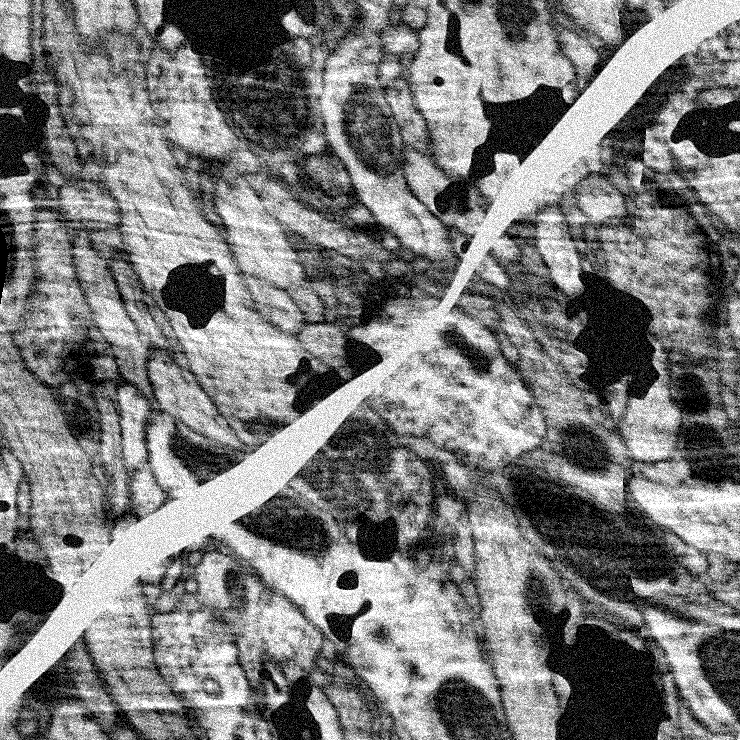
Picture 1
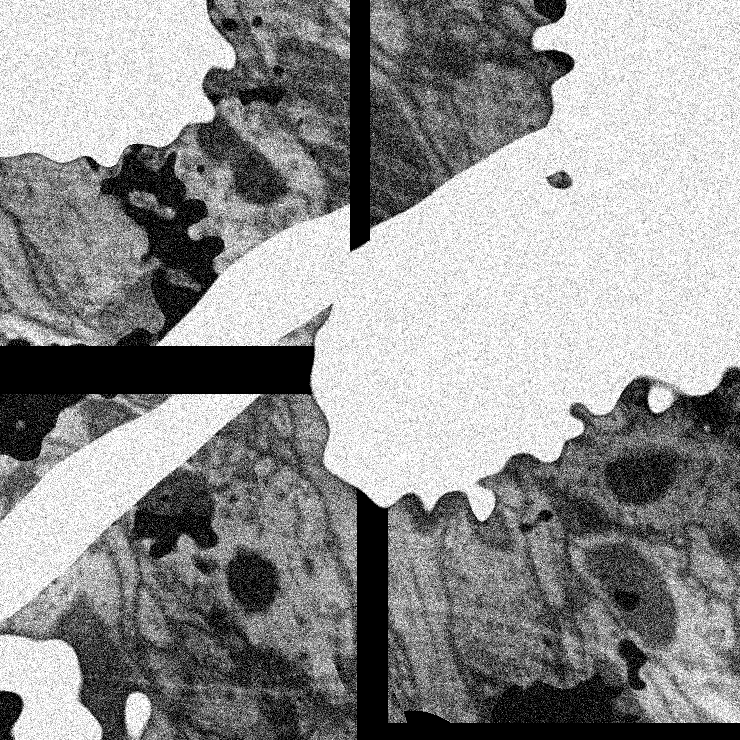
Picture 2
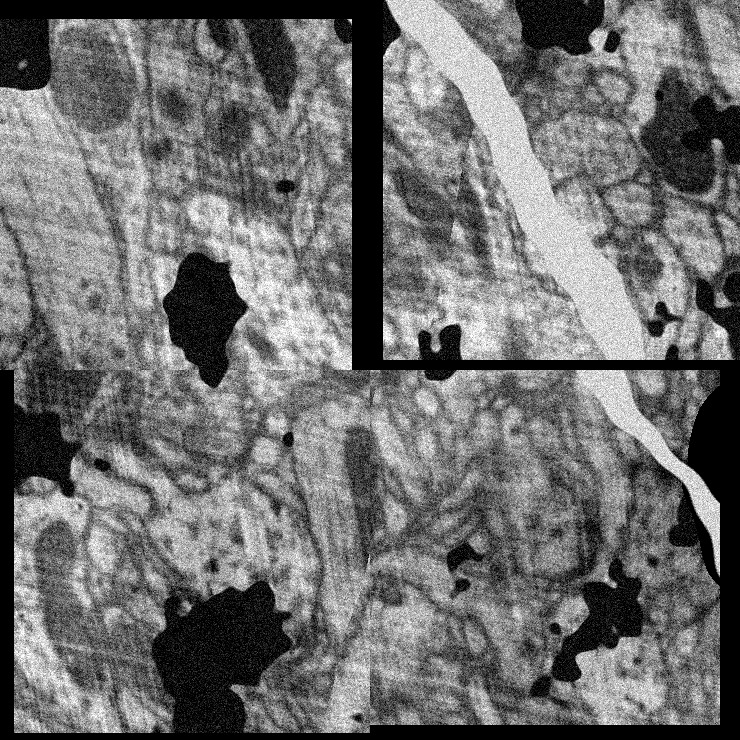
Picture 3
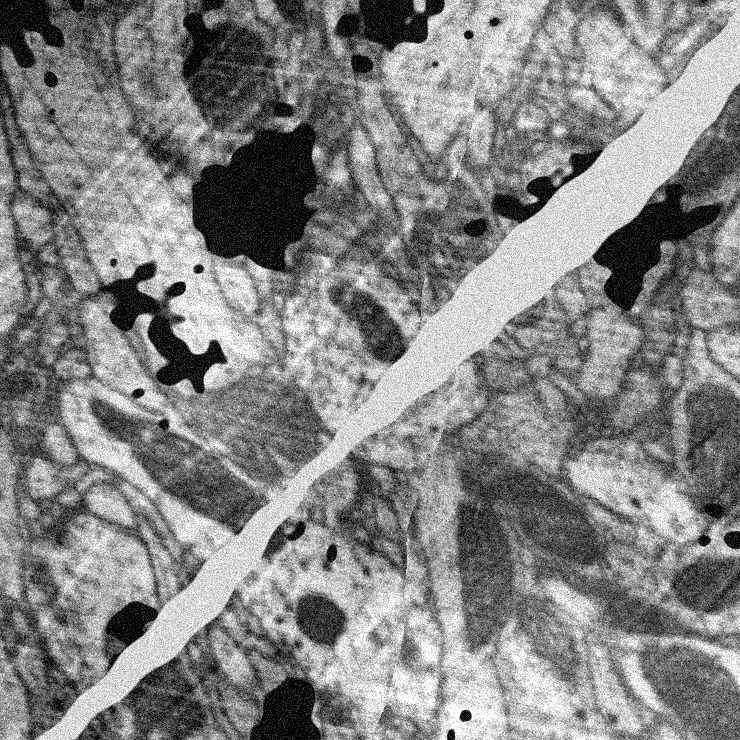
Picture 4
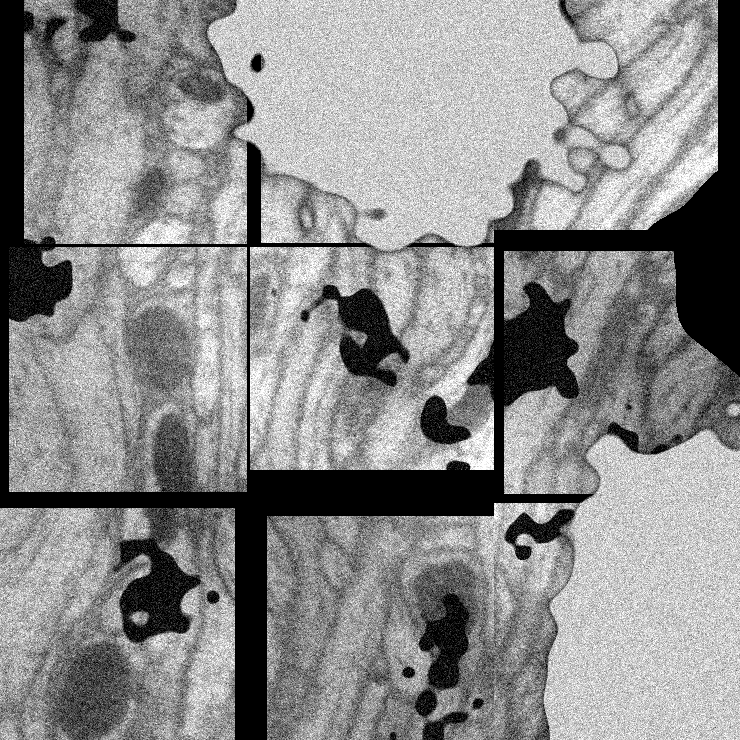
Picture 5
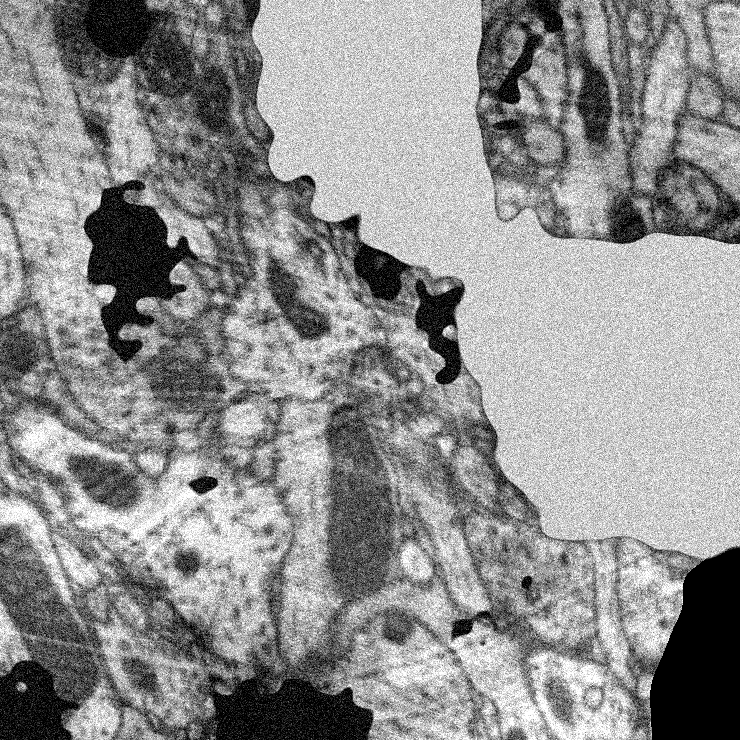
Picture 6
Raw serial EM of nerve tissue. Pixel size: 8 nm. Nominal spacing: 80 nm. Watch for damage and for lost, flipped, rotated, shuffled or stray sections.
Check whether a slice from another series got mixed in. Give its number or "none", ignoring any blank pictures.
5

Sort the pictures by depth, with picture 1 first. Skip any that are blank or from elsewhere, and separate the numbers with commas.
1, 4, 2, 6, 3

